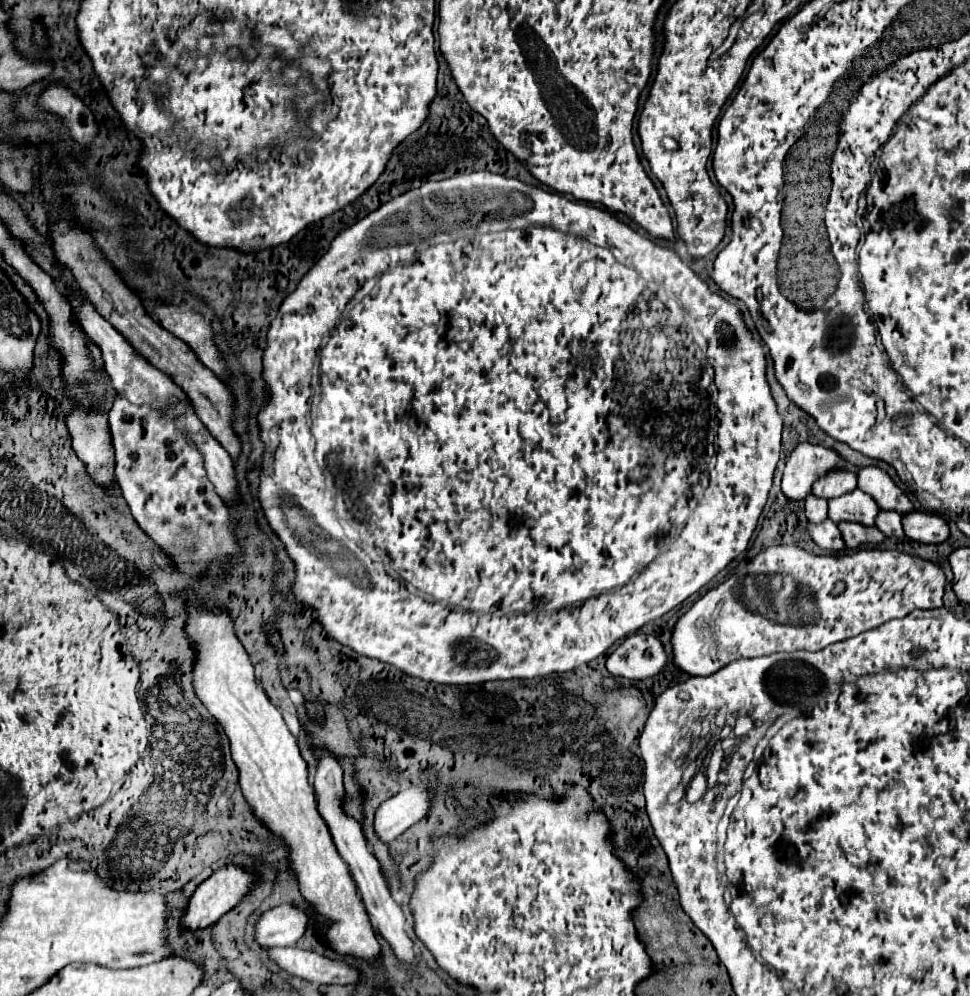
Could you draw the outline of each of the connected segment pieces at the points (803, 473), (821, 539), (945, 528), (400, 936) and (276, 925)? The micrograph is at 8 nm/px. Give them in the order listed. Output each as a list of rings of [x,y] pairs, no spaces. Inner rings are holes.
[[[801,443],[787,461],[781,489],[789,501],[803,501],[811,493],[811,487],[817,477],[827,475],[837,467],[851,473],[859,471],[855,465],[845,463],[835,451],[829,451],[821,445]]]
[[[827,519],[827,521],[819,523],[819,525],[809,523],[809,535],[825,551],[837,553],[837,551],[843,551],[845,549],[845,541],[843,541],[837,525],[831,519]]]
[[[907,513],[903,515],[905,535],[917,543],[943,543],[949,537],[949,525],[941,515],[933,513]]]
[[[323,757],[317,773],[315,773],[315,783],[313,783],[317,795],[319,795],[319,801],[317,801],[317,809],[323,817],[323,821],[327,823],[331,835],[333,835],[333,843],[339,851],[339,855],[343,857],[343,861],[349,865],[351,869],[351,875],[353,875],[353,881],[361,893],[361,899],[365,903],[365,909],[371,917],[371,923],[373,927],[385,937],[385,941],[391,945],[391,949],[395,951],[395,955],[403,961],[403,963],[409,963],[409,965],[417,965],[417,953],[415,953],[415,945],[413,941],[405,935],[405,915],[401,911],[401,907],[393,901],[387,885],[385,885],[385,879],[379,871],[379,863],[377,859],[373,857],[373,853],[367,849],[367,843],[365,843],[365,837],[361,833],[361,827],[355,819],[347,817],[343,807],[339,803],[343,803],[343,769],[339,767],[339,763],[331,757]]]
[[[291,903],[267,911],[257,923],[257,941],[267,947],[295,945],[307,931],[311,913]]]

